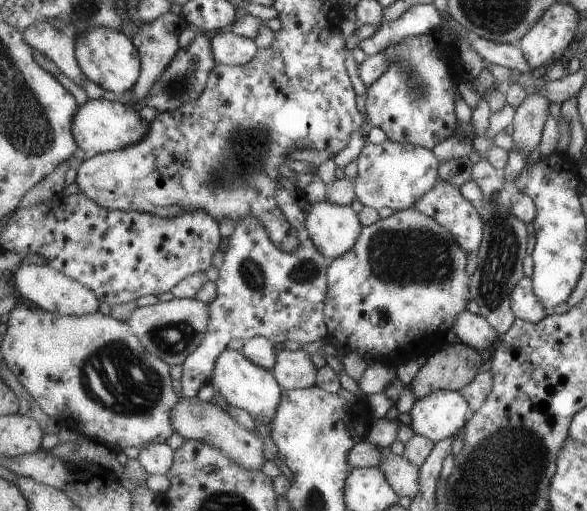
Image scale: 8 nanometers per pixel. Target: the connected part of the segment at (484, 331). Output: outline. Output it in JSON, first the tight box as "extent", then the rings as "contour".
{"extent":[453,310,500,352],"contour":[[[466,310],[453,325],[454,332],[465,344],[479,352],[490,349],[495,339],[500,340],[500,333],[484,316],[472,314]]]}

